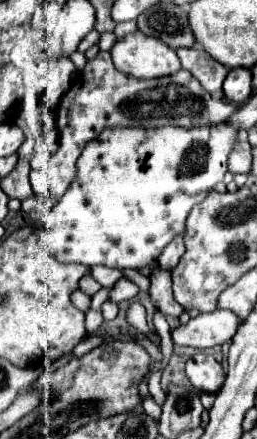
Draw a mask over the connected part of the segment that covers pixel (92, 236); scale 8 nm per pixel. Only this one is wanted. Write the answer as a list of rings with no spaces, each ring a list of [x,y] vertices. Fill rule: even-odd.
[[[220,123],[220,125],[204,125],[204,127],[194,127],[194,129],[184,129],[184,127],[156,127],[156,129],[144,129],[144,127],[108,127],[104,129],[96,139],[86,143],[86,149],[82,151],[82,155],[78,157],[78,167],[76,167],[76,175],[74,181],[70,183],[70,187],[66,189],[66,193],[60,197],[60,203],[56,203],[48,213],[42,215],[42,243],[48,247],[48,251],[60,261],[60,263],[82,263],[88,267],[94,265],[104,265],[104,267],[114,267],[114,269],[142,269],[152,265],[158,255],[162,253],[162,249],[184,231],[184,223],[186,217],[192,210],[192,206],[203,201],[210,189],[214,189],[216,183],[220,183],[228,171],[228,157],[234,149],[234,145],[238,143],[240,131],[228,123]]]

